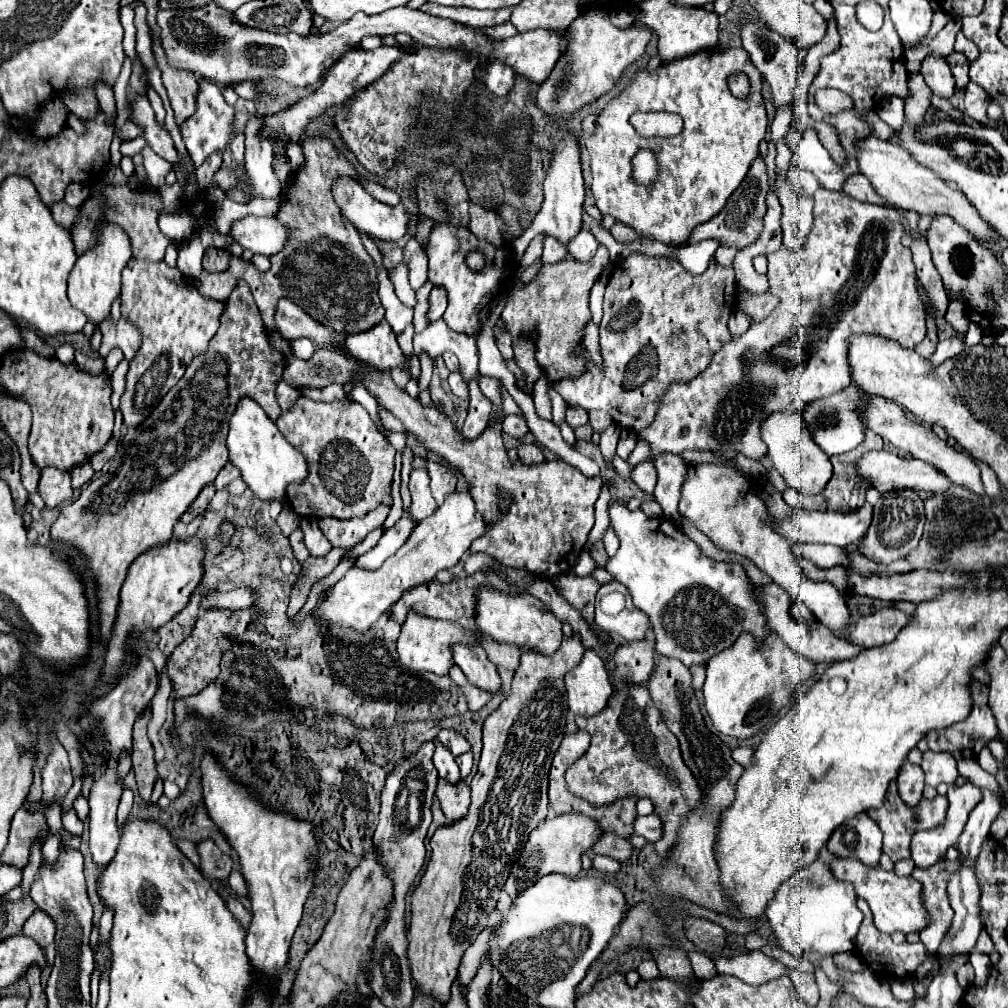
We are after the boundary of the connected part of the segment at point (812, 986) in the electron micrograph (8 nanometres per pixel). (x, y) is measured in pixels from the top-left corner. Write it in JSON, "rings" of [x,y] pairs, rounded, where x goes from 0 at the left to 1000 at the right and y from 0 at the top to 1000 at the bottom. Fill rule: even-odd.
{"rings":[[[788,962],[786,972],[790,974],[794,992],[798,992],[798,996],[802,996],[802,998],[810,998],[810,994],[813,992],[813,986],[812,986],[812,978],[810,978],[808,966],[802,966],[802,964],[796,964],[796,962]]]}

